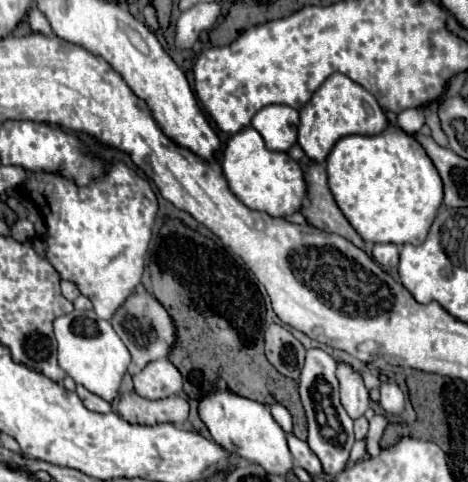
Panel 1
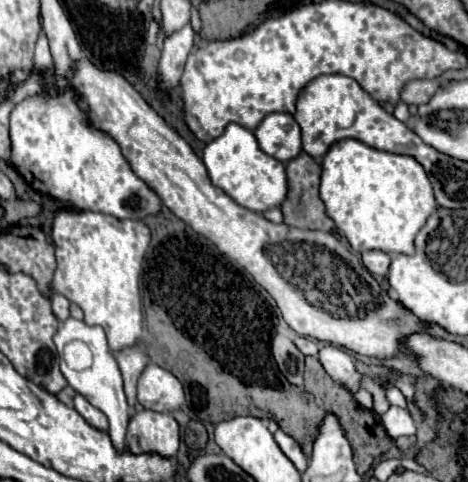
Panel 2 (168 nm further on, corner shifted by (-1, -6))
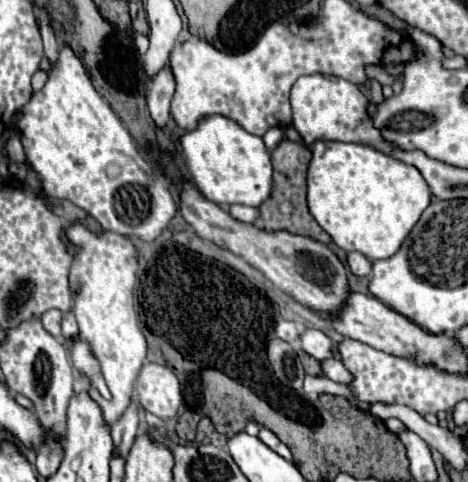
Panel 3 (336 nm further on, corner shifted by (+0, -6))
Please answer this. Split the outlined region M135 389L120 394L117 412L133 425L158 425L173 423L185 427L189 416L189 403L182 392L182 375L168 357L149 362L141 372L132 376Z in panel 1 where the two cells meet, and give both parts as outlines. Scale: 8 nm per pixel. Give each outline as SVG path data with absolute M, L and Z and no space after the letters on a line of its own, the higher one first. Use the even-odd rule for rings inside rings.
M168 357L149 362L132 379L135 392L145 399L158 400L183 395L181 372Z
M135 390L120 394L117 405L119 416L133 425L173 423L185 427L189 411L189 403L183 395L151 400L141 397Z

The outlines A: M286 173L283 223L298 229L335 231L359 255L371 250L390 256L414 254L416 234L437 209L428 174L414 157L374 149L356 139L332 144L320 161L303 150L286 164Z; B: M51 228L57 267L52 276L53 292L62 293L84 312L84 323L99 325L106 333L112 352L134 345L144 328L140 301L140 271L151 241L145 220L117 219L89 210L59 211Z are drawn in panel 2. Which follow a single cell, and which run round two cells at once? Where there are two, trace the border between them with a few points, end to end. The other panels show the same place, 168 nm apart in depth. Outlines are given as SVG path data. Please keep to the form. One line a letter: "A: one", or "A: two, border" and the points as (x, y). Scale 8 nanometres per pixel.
A: two, border (320, 161), (319, 196), (325, 208), (325, 213), (345, 236), (347, 241)
B: one

